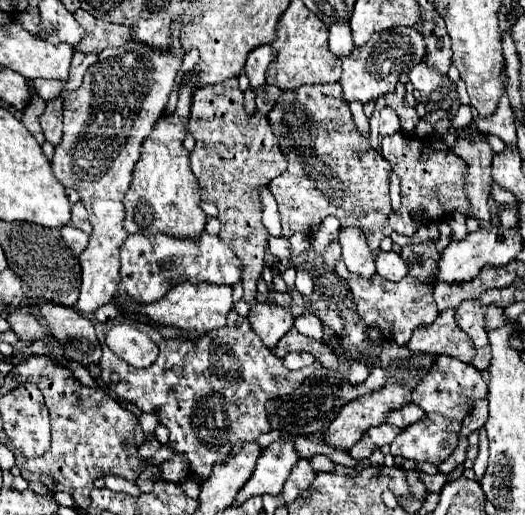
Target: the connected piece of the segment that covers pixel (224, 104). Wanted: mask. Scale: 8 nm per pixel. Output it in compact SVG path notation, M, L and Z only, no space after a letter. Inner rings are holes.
M236 77L218 85L200 85L194 89L188 133L196 139L190 161L192 171L200 181L202 199L218 207L218 219L222 223L218 237L242 259L244 301L254 307L258 303L256 281L262 275L266 243L270 239L268 229L262 225L260 189L286 171L286 157L278 147L266 115L258 111L254 115L246 113L244 93L240 91Z

